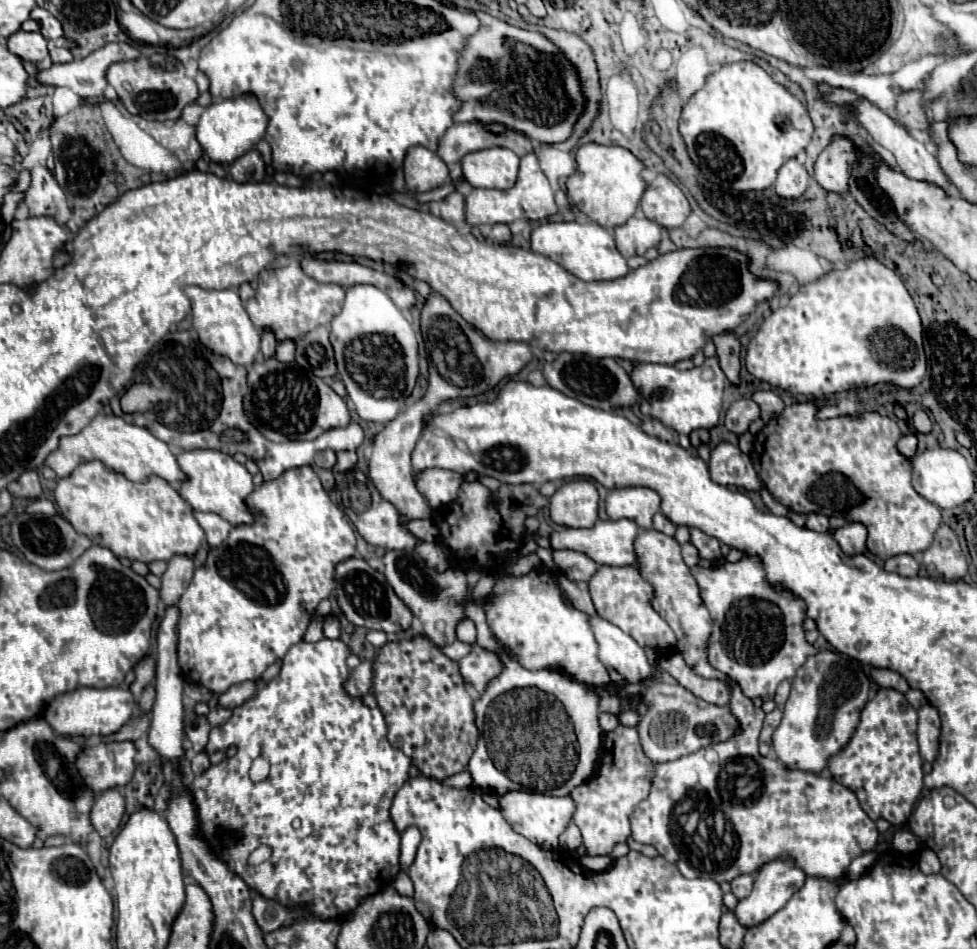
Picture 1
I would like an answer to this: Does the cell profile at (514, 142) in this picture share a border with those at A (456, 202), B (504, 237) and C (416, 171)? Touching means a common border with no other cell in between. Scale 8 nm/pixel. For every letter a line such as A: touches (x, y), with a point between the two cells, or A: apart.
A: apart
B: apart
C: touches (441, 159)

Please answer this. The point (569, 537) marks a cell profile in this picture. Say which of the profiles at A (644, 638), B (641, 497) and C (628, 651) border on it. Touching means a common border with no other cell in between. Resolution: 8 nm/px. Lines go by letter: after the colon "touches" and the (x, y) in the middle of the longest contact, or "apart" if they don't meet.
A: touches (617, 566)
B: touches (629, 519)
C: apart

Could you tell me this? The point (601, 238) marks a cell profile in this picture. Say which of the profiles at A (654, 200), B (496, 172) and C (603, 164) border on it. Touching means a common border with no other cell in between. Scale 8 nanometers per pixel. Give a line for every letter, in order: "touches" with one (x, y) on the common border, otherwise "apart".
A: apart
B: apart
C: touches (598, 223)

